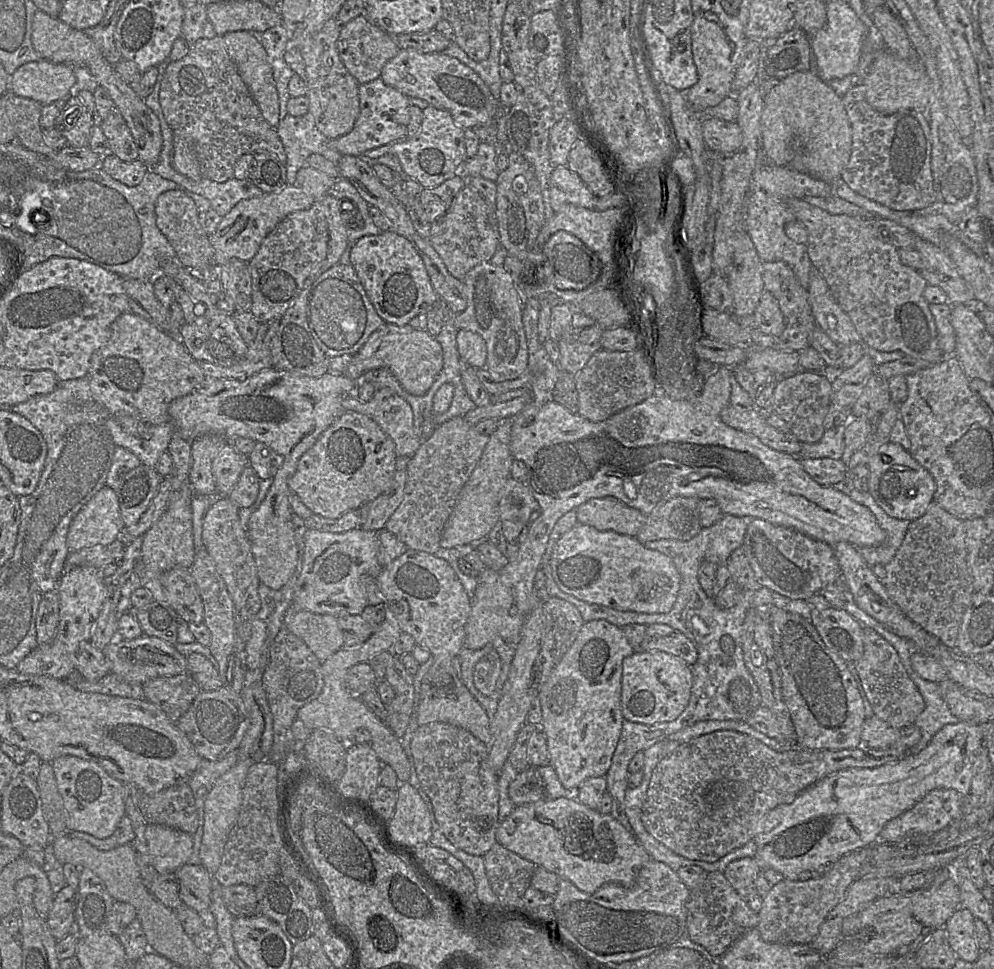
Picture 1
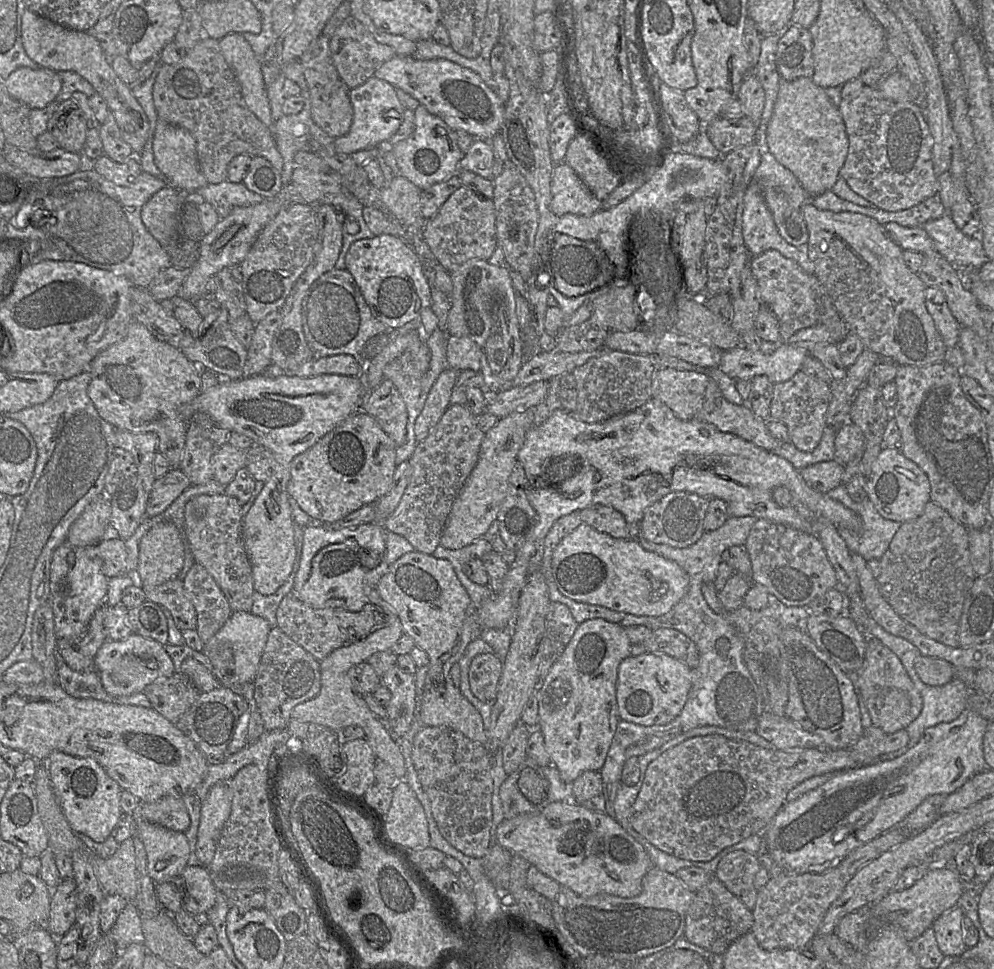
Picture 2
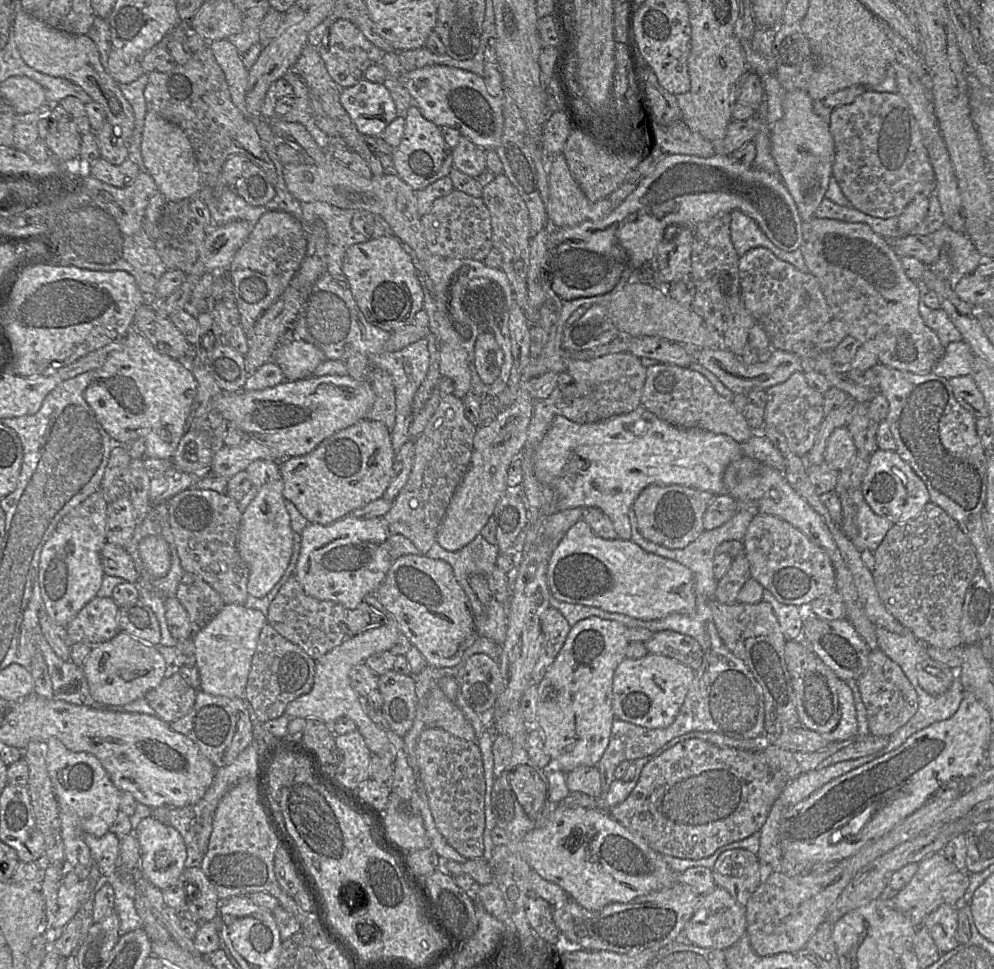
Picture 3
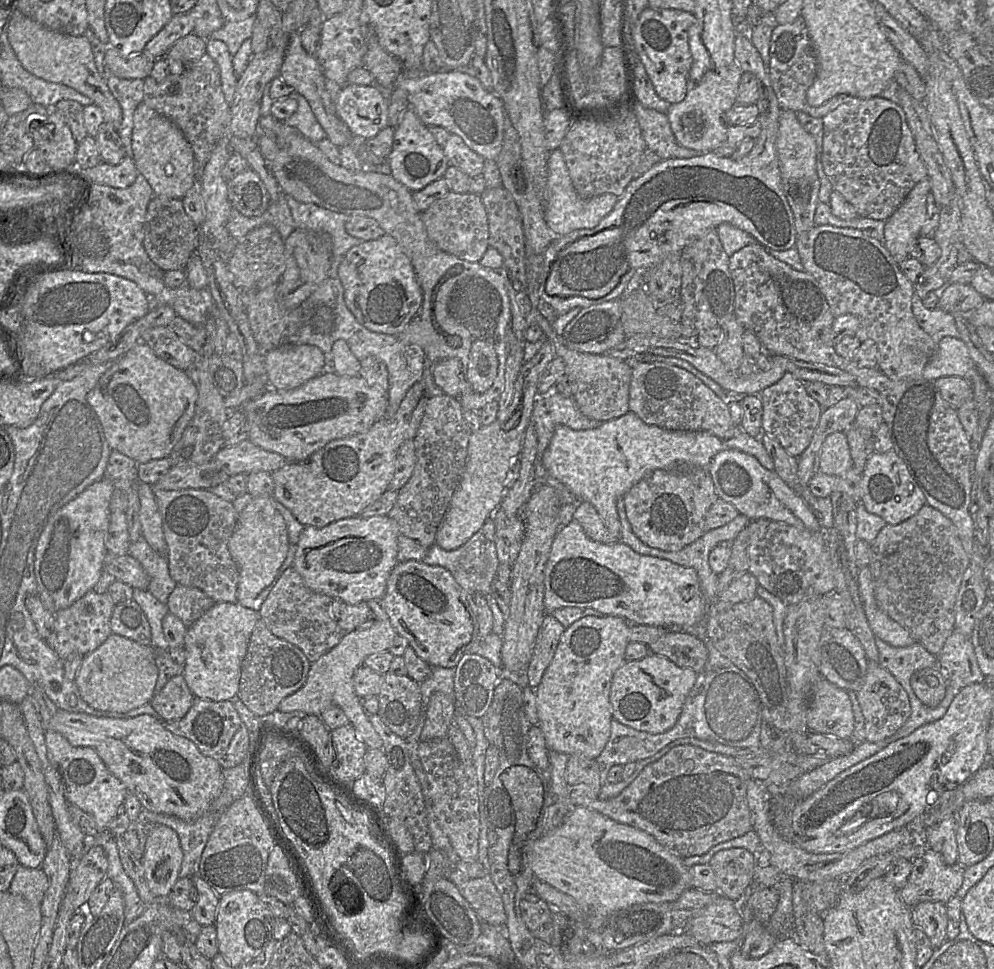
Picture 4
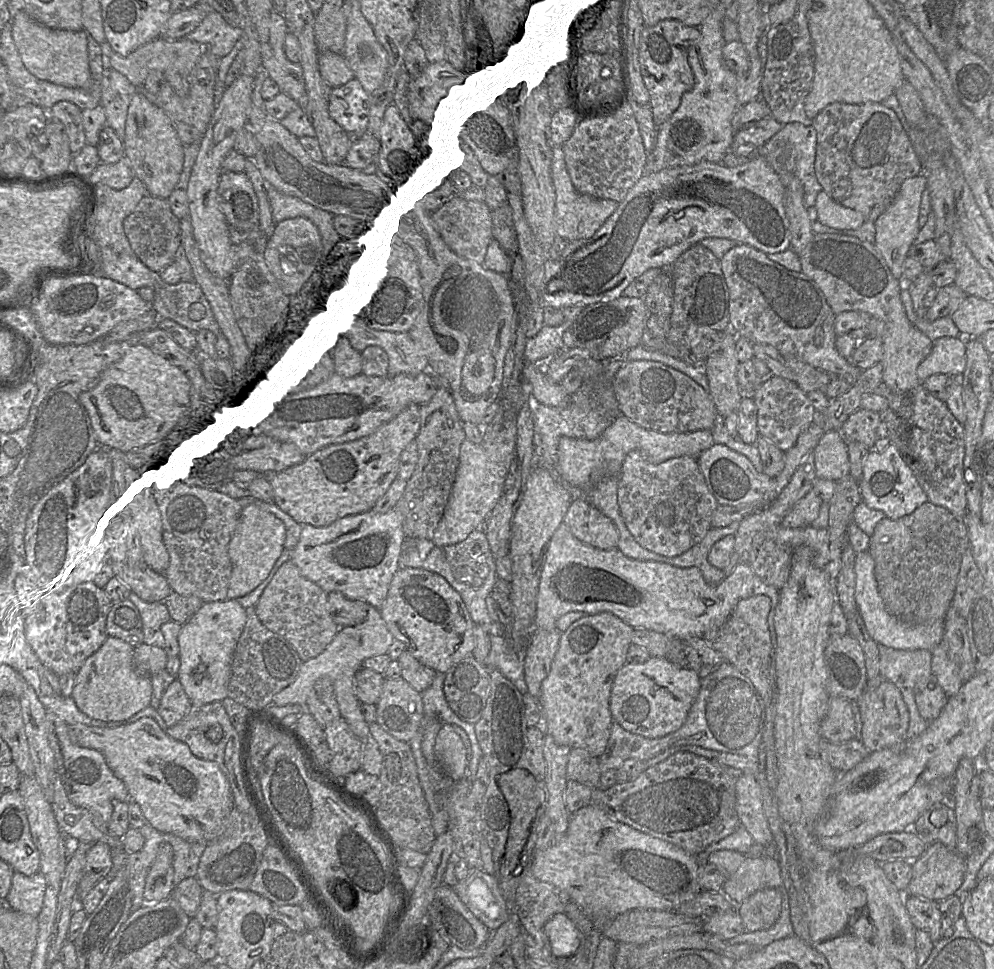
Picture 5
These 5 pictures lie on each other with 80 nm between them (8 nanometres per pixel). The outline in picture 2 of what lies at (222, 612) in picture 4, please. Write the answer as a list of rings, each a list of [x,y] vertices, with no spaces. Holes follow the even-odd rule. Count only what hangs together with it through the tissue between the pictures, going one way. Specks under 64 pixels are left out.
[[[233,611],[224,626],[204,644],[202,652],[208,657],[210,651],[218,648],[231,647],[234,658],[233,674],[221,675],[219,685],[230,689],[237,689],[241,684],[253,682],[257,673],[260,660],[270,631],[268,622],[251,612]]]

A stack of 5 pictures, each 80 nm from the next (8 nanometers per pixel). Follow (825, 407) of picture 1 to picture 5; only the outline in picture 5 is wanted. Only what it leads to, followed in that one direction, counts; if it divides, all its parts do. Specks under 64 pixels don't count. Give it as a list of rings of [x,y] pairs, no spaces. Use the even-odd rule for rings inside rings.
[[[771,376],[763,381],[753,392],[753,400],[757,408],[759,436],[764,437],[783,452],[790,449],[799,435],[816,420],[816,411],[806,393],[794,382],[779,376]]]

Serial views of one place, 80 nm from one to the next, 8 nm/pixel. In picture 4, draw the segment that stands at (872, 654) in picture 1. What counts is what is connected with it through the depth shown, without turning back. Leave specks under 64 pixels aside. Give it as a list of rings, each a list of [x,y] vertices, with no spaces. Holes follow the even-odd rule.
[[[868,663],[864,683],[857,691],[857,701],[864,716],[867,742],[879,742],[891,737],[906,723],[911,714],[907,692],[879,663]]]

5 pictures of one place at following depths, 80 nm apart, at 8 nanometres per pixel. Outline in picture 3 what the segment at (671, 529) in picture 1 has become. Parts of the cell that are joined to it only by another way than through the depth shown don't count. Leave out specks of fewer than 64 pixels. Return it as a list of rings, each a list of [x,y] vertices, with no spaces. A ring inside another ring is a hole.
[[[650,485],[633,503],[632,511],[641,536],[668,549],[683,549],[704,531],[704,513],[716,495],[683,485]]]

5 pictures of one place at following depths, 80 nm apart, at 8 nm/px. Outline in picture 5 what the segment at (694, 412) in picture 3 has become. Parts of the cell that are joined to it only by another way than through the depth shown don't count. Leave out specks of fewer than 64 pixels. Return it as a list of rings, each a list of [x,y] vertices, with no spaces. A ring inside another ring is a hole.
[[[629,361],[611,379],[619,414],[640,427],[660,433],[710,430],[718,413],[708,391],[687,375],[654,361]]]

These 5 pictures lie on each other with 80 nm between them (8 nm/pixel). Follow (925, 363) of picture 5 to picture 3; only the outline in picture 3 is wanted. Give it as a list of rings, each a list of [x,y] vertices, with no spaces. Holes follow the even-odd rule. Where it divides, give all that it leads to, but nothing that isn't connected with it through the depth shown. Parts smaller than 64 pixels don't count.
[[[965,341],[951,342],[945,347],[942,357],[931,372],[947,379],[971,375],[973,361],[974,354]]]

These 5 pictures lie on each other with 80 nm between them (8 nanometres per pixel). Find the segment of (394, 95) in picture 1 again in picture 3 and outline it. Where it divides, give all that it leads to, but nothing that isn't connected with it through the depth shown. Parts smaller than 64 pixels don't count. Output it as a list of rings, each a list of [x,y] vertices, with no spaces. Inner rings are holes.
[[[365,79],[341,89],[340,103],[357,131],[366,136],[379,137],[400,116],[386,86]]]

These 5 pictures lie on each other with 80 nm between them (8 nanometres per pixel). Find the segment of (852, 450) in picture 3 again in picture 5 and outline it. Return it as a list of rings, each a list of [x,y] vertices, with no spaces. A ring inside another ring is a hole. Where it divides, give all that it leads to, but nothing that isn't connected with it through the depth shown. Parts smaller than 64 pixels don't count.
[[[839,430],[826,432],[813,450],[816,478],[839,481],[849,475],[847,442]]]

